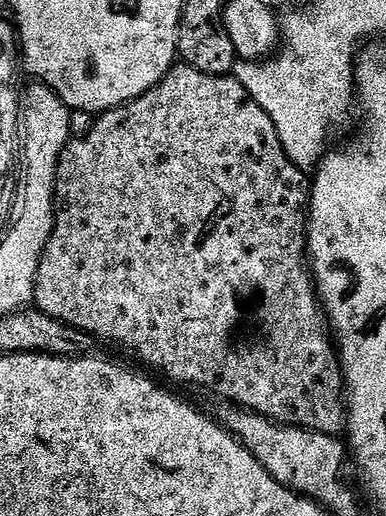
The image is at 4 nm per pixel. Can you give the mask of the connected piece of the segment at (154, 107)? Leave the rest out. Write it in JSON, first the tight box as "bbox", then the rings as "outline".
{"bbox":[36,63,347,434],"outline":[[[181,63],[156,88],[128,105],[100,114],[96,121],[97,126],[94,127],[91,137],[86,141],[74,140],[66,148],[58,166],[59,180],[55,186],[55,193],[59,198],[59,208],[55,213],[53,234],[45,248],[44,256],[41,257],[41,266],[37,268],[36,308],[40,312],[46,313],[51,319],[62,321],[65,325],[78,329],[80,333],[88,333],[90,338],[97,340],[98,337],[101,341],[110,341],[113,345],[122,345],[123,348],[130,349],[143,364],[150,365],[151,368],[158,369],[161,373],[166,373],[171,380],[178,381],[181,385],[198,385],[201,389],[210,389],[211,392],[226,397],[224,399],[226,402],[258,413],[263,417],[269,417],[273,421],[278,421],[280,425],[297,425],[300,429],[312,429],[315,433],[340,434],[340,429],[342,432],[347,425],[347,382],[343,376],[338,350],[331,340],[330,326],[321,308],[314,274],[307,264],[307,210],[311,205],[309,195],[311,181],[306,170],[297,173],[297,164],[283,151],[283,143],[279,143],[275,123],[271,123],[267,111],[263,111],[263,107],[259,107],[259,103],[255,103],[255,99],[251,99],[251,95],[238,83],[236,76],[216,77],[210,73],[201,73],[192,65]]]}

